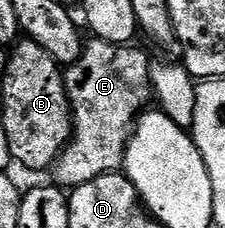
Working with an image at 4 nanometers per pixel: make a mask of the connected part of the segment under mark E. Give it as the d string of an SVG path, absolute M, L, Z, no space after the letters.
M91 38L84 43L81 58L77 58L77 62L66 69L67 97L71 103L71 119L75 121L75 130L71 134L70 142L53 165L54 183L58 187L74 190L85 186L85 182L93 182L98 176L108 176L124 167L131 133L139 117L150 105L147 103L152 103L153 100L152 57L147 57L141 49L135 47Z

